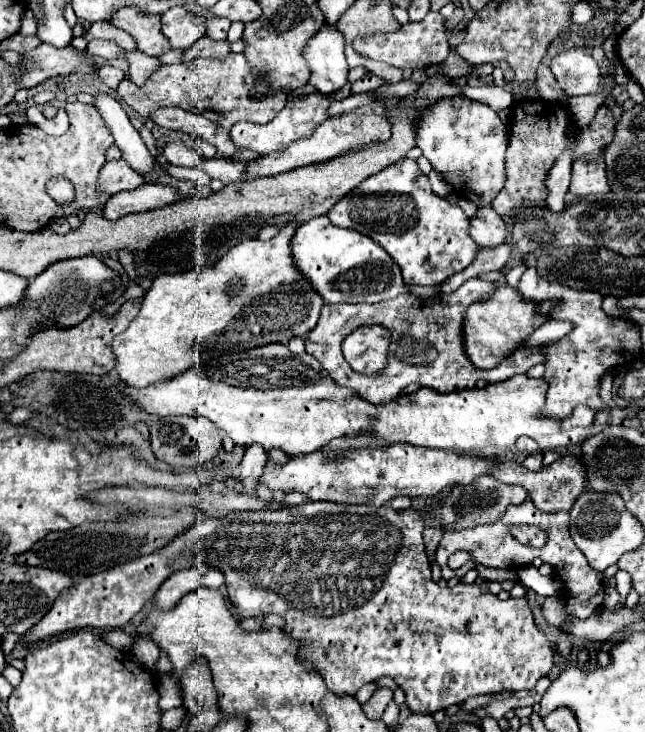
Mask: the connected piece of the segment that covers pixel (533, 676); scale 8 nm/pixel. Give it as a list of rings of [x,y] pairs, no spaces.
[[[305,502],[287,510],[279,510],[279,512],[233,512],[225,518],[203,518],[199,520],[195,526],[191,526],[191,530],[187,530],[185,538],[175,538],[175,542],[171,542],[171,546],[159,550],[159,554],[149,554],[147,558],[137,558],[135,562],[127,562],[123,566],[115,566],[111,570],[93,574],[93,576],[85,576],[79,582],[75,582],[73,586],[69,586],[67,590],[63,590],[57,600],[53,602],[51,610],[39,620],[39,624],[35,624],[27,634],[23,634],[19,638],[17,644],[25,644],[31,646],[33,642],[45,640],[49,636],[57,636],[69,630],[81,630],[81,628],[103,628],[103,630],[113,630],[119,628],[123,624],[127,624],[143,606],[147,600],[153,598],[155,590],[159,584],[163,584],[175,570],[181,570],[185,566],[199,566],[199,564],[209,564],[209,566],[217,566],[219,570],[223,570],[225,574],[225,584],[229,588],[229,600],[231,604],[237,608],[237,614],[241,618],[251,618],[251,616],[265,616],[265,614],[279,614],[285,618],[285,632],[291,638],[299,638],[303,642],[303,648],[299,652],[299,658],[303,660],[303,664],[307,668],[313,668],[317,672],[323,674],[325,684],[329,686],[331,692],[339,692],[339,694],[355,694],[363,684],[375,682],[383,676],[389,676],[397,682],[397,686],[405,692],[407,696],[407,706],[413,712],[421,712],[421,714],[433,714],[437,710],[445,710],[453,704],[461,704],[471,696],[479,696],[479,694],[497,694],[497,692],[519,692],[519,690],[533,690],[537,680],[541,676],[549,676],[551,668],[555,664],[555,644],[543,634],[539,632],[539,628],[535,626],[533,620],[533,612],[529,608],[529,602],[525,598],[509,598],[509,600],[499,600],[495,594],[487,592],[483,594],[481,588],[477,584],[457,584],[453,588],[441,588],[433,576],[431,576],[431,564],[427,560],[425,554],[425,546],[423,546],[423,518],[419,516],[417,510],[393,510],[391,506],[345,506],[345,504],[335,504],[335,502]]]

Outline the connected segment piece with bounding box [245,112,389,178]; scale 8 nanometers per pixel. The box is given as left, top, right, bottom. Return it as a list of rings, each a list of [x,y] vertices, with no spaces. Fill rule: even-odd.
[[[347,112],[335,118],[327,118],[325,122],[321,122],[319,126],[315,126],[315,130],[311,132],[311,136],[299,138],[295,142],[291,142],[285,150],[281,152],[273,152],[267,156],[259,156],[253,158],[249,162],[245,162],[245,174],[249,178],[257,178],[257,176],[275,176],[281,172],[289,172],[293,168],[299,166],[307,166],[307,164],[317,164],[341,154],[347,154],[351,150],[361,150],[367,144],[375,142],[375,140],[387,140],[389,138],[389,122],[385,122],[383,116],[379,114],[359,114],[359,112]]]

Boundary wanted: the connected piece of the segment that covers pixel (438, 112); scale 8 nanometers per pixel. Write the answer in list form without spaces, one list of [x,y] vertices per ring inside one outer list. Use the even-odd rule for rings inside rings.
[[[453,98],[451,102],[433,106],[431,114],[419,122],[417,146],[433,168],[453,186],[455,194],[465,196],[475,204],[489,204],[505,184],[507,140],[507,128],[495,110],[469,98]]]

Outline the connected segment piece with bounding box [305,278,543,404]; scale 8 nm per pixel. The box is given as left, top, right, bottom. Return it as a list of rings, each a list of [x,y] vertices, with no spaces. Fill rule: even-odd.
[[[479,278],[467,280],[463,286],[459,286],[451,294],[439,294],[434,300],[422,299],[410,293],[399,295],[393,300],[382,301],[379,304],[339,304],[339,306],[323,306],[317,326],[307,334],[305,338],[305,350],[319,360],[319,364],[335,378],[339,386],[347,386],[357,390],[363,398],[367,398],[373,404],[389,402],[391,398],[399,396],[399,390],[407,384],[419,384],[435,388],[437,392],[453,392],[459,388],[473,388],[477,380],[487,382],[501,382],[515,374],[524,374],[543,360],[541,350],[538,347],[518,349],[509,359],[501,362],[497,368],[491,370],[479,370],[471,366],[463,354],[461,348],[461,322],[463,322],[463,310],[473,302],[479,300],[493,290],[493,282],[485,282]],[[361,326],[383,326],[391,332],[393,344],[391,354],[399,356],[399,364],[387,364],[379,374],[363,376],[355,370],[351,370],[349,364],[339,364],[341,360],[341,342],[345,336],[349,336],[353,330]]]

